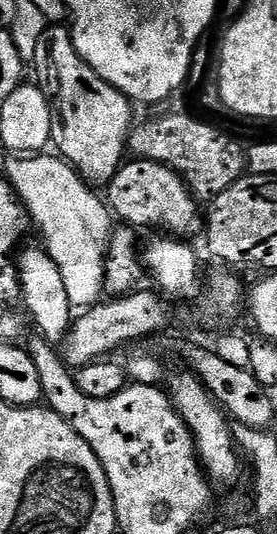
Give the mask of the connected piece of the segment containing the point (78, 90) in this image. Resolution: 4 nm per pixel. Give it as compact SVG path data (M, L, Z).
M46 26L43 37L39 37L39 45L35 49L35 57L31 63L32 66L37 66L38 80L36 79L36 82L51 100L55 116L52 146L56 148L65 162L70 163L77 170L78 175L85 180L86 184L108 184L127 155L129 132L135 126L134 104L122 91L115 89L107 81L103 81L103 77L99 77L99 73L95 73L95 69L91 69L81 60L79 53L73 47L73 36L68 26Z

